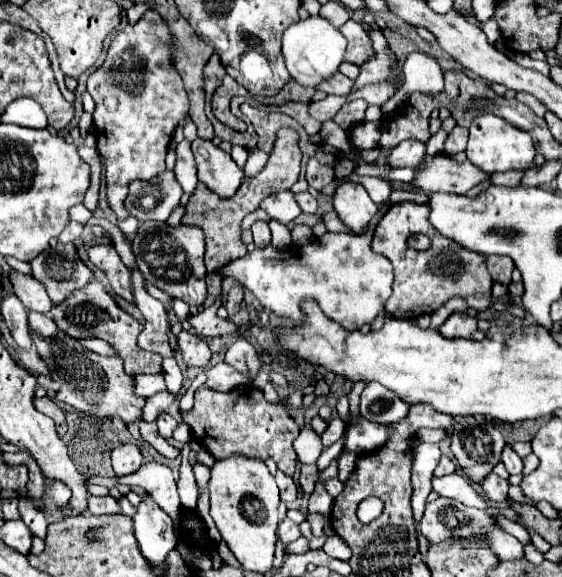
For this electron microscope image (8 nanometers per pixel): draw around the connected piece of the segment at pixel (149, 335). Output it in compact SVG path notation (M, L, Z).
M132 269L130 273L132 273L134 303L146 319L144 329L138 337L138 345L146 351L160 353L162 357L172 357L172 351L170 351L170 345L168 345L168 335L166 335L166 331L168 331L166 311L164 311L160 301L156 301L152 295L148 295L140 269Z

